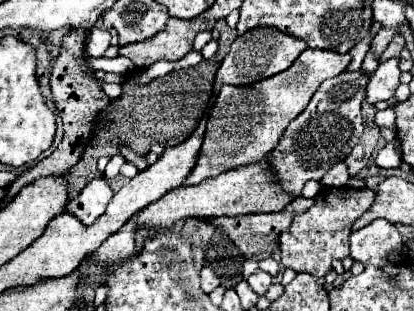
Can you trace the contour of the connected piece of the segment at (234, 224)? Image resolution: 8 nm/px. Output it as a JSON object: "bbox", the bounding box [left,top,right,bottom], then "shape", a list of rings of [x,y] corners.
{"bbox":[208,198,312,260],"shape":[[[294,198],[284,210],[280,212],[274,212],[274,214],[246,214],[246,216],[234,216],[234,218],[228,218],[228,216],[220,216],[220,218],[210,218],[208,222],[212,226],[220,226],[236,244],[236,248],[250,260],[266,260],[266,258],[272,258],[272,252],[278,248],[278,236],[284,228],[290,226],[292,222],[292,216],[308,210],[312,206],[312,200],[308,198]]]}

